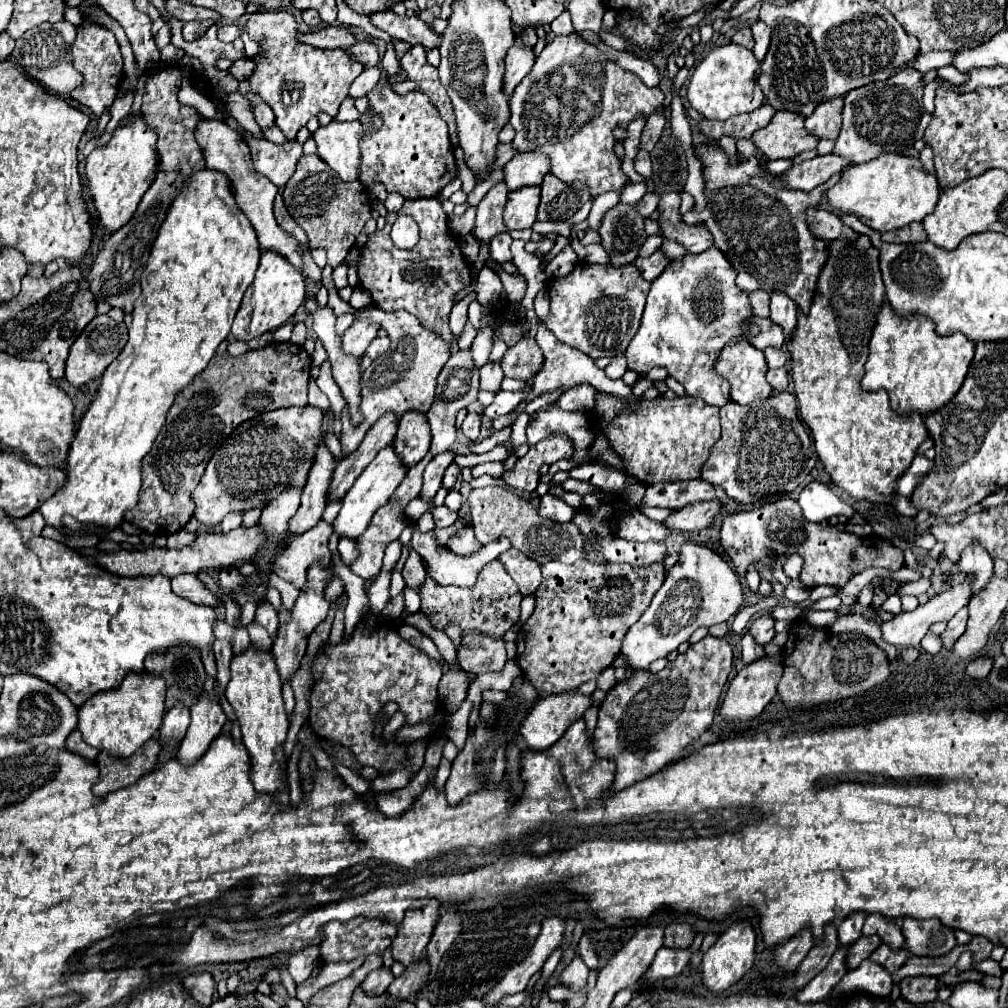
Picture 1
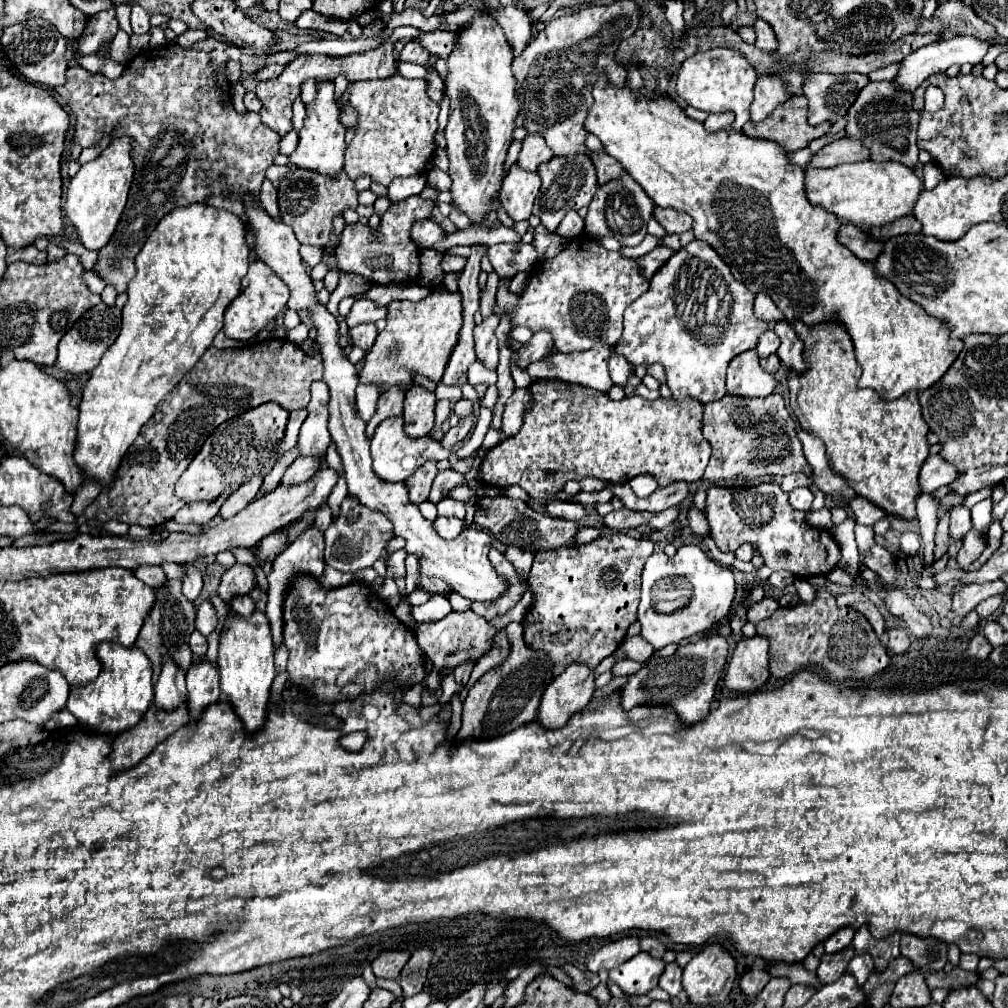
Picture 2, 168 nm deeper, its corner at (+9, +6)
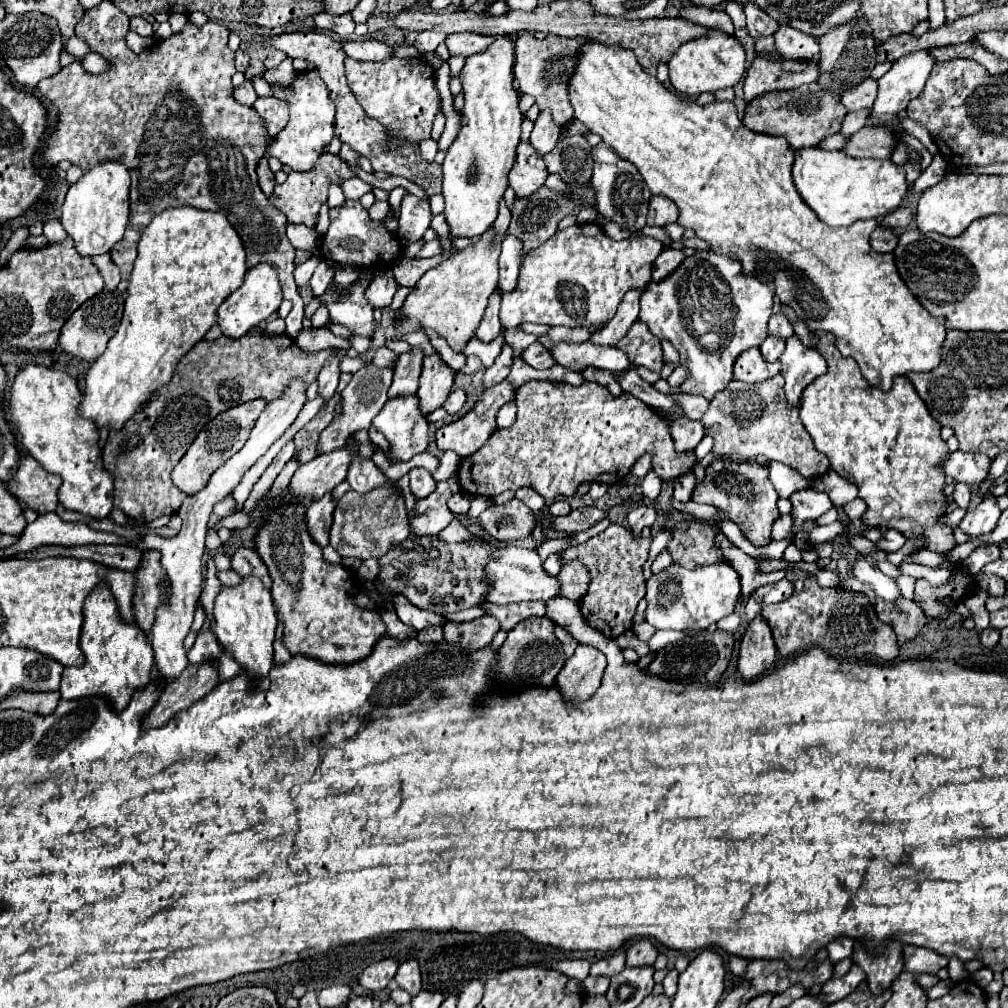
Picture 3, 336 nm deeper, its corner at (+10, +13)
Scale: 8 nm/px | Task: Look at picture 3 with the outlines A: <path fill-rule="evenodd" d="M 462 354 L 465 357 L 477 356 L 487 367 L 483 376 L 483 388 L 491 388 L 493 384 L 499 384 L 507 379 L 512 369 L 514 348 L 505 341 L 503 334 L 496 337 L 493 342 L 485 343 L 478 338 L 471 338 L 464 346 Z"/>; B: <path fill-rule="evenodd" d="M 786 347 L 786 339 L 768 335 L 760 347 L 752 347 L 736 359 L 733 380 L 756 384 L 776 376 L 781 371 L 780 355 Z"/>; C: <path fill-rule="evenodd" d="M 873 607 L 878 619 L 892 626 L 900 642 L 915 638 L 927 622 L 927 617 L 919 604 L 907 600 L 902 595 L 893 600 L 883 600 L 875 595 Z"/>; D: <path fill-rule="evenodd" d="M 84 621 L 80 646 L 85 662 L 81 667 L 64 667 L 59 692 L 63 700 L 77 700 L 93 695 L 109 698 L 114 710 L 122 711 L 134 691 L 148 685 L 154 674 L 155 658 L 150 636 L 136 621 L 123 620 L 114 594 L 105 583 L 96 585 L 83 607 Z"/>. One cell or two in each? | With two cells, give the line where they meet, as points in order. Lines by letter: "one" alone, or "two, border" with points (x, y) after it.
A: two, border (506, 342), (500, 348), (493, 362), (487, 367)
B: two, border (759, 347), (761, 355), (766, 360), (778, 360)
C: one
D: one

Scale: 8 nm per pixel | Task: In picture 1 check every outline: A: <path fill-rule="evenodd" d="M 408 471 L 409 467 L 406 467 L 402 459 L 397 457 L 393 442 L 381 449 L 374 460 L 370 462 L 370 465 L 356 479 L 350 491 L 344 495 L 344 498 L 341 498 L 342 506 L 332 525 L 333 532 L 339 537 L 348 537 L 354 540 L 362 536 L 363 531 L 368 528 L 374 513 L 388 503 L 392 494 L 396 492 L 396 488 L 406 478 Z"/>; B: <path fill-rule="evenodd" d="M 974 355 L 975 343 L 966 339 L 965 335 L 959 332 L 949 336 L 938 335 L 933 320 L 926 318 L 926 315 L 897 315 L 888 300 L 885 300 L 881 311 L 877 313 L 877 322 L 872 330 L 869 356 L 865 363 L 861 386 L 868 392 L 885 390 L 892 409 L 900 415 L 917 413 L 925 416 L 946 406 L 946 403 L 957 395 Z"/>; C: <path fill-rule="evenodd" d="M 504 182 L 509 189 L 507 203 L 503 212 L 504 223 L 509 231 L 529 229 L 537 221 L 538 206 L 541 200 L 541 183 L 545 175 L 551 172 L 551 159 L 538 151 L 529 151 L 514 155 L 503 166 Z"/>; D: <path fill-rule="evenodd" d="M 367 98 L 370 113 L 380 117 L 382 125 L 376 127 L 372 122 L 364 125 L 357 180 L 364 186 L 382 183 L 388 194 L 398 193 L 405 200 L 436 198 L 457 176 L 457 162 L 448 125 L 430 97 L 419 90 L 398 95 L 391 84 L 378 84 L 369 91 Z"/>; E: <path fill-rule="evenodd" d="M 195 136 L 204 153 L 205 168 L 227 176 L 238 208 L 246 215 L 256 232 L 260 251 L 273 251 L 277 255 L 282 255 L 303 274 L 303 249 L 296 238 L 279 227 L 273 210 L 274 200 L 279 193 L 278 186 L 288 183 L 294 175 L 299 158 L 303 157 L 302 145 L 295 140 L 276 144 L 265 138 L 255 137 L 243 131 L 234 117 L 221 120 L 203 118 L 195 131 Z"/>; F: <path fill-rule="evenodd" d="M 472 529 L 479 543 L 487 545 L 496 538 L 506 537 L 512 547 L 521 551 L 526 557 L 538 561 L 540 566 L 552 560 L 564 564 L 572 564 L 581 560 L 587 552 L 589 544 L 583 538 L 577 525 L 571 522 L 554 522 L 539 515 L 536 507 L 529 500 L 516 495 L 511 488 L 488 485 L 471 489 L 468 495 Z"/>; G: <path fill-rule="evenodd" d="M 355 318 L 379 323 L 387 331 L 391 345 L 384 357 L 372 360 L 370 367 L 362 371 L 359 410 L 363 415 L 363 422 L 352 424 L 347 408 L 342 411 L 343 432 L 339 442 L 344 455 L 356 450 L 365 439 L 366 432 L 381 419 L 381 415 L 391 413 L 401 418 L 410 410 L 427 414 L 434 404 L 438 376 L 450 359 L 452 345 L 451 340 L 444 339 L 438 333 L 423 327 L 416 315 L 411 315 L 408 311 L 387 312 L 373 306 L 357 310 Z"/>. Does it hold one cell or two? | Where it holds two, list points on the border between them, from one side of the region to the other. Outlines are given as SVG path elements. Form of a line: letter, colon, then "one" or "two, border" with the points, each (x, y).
A: one
B: one
C: two, border (540, 185), (524, 185), (509, 191)
D: one
E: two, border (220, 120), (233, 128), (246, 144), (253, 167), (277, 186)
F: one
G: one

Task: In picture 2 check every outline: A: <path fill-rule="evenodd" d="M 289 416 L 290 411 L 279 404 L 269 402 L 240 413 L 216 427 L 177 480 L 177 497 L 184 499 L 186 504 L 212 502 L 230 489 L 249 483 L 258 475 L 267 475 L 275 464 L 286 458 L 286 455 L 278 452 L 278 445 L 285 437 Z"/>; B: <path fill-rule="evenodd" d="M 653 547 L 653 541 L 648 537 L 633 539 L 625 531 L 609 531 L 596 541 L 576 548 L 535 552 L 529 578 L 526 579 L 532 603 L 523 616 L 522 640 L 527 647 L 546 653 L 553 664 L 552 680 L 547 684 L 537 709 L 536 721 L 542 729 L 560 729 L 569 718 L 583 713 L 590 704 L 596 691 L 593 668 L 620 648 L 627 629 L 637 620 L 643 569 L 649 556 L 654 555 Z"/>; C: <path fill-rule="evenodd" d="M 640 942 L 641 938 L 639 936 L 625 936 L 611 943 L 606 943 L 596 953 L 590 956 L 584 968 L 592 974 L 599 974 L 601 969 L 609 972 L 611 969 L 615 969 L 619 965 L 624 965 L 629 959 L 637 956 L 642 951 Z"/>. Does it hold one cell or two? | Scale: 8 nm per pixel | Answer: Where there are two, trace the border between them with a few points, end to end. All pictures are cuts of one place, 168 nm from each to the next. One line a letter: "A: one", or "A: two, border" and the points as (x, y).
A: one
B: two, border (592, 668), (586, 664), (571, 663), (552, 678)
C: one

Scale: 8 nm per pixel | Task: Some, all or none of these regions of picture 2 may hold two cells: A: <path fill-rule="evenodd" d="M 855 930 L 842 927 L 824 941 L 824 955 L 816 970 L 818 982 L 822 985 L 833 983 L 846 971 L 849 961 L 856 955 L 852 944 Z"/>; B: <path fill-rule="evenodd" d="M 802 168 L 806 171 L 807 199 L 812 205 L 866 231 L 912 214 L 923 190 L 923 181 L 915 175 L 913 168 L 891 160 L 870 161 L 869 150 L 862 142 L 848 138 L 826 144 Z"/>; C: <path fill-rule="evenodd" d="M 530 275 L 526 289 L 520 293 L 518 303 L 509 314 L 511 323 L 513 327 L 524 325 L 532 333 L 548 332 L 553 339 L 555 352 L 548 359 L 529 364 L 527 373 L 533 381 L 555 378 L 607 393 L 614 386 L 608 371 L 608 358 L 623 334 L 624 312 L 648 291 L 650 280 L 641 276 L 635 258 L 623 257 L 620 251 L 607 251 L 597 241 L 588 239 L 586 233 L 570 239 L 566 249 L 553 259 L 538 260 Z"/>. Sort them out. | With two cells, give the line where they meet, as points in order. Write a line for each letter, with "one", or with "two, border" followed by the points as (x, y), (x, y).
A: two, border (852, 944), (846, 945), (837, 952), (824, 952)
B: two, border (869, 160), (841, 162), (834, 166), (810, 168), (806, 172)
C: two, border (612, 347), (608, 343), (600, 342), (586, 350), (573, 352), (555, 351)

